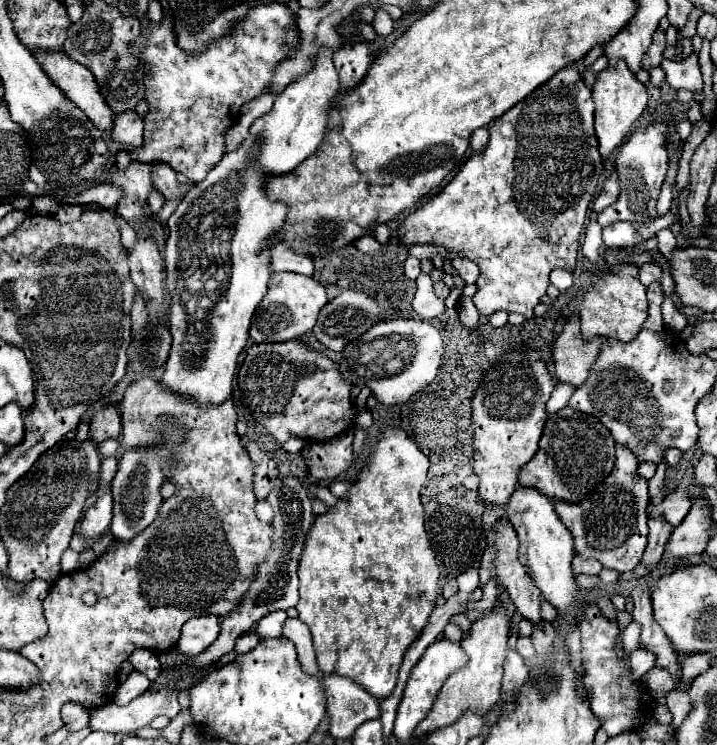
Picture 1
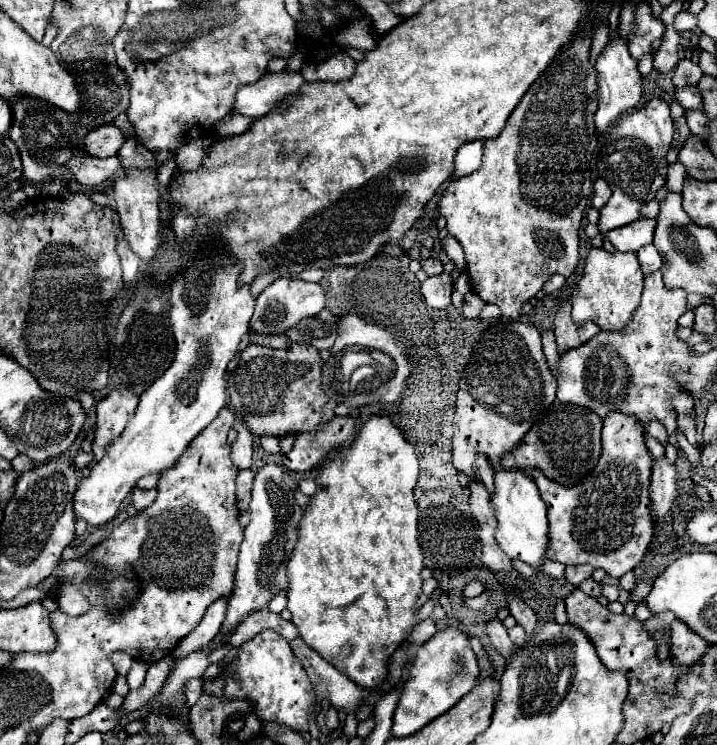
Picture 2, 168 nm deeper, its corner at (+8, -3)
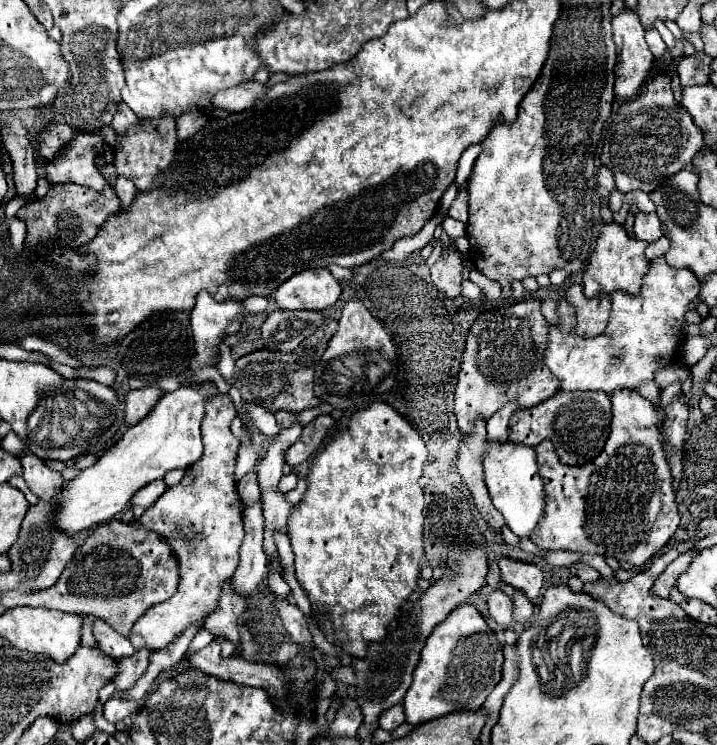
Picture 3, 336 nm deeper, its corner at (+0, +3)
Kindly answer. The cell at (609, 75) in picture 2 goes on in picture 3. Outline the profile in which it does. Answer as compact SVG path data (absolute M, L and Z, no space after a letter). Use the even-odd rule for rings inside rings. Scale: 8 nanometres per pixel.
M622 9L614 21L614 43L618 51L616 61L616 97L626 99L638 95L640 87L644 85L654 55L644 39L644 27L638 23L638 13L634 9Z

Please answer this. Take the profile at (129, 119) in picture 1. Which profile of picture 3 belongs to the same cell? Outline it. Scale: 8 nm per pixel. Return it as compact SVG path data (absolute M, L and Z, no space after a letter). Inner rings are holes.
M80 133L70 141L70 147L46 163L46 179L50 183L78 183L102 191L106 180L97 167L90 167L102 151L104 139L98 133Z

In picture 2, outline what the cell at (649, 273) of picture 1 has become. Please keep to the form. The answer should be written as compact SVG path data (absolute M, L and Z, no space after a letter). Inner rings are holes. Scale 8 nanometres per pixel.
M654 245L642 247L636 255L638 255L638 263L640 263L640 269L642 269L644 277L650 275L650 273L654 273L654 271L658 271L660 265L662 265L662 257L660 257L658 251L654 249Z

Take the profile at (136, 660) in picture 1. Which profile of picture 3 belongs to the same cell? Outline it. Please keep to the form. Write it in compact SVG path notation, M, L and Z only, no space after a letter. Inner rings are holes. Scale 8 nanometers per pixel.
M98 617L92 619L92 635L94 635L98 647L106 655L112 655L114 659L130 657L130 655L136 653L136 649L132 647L132 643L126 637L122 637L120 633L116 633L106 621L100 621Z

